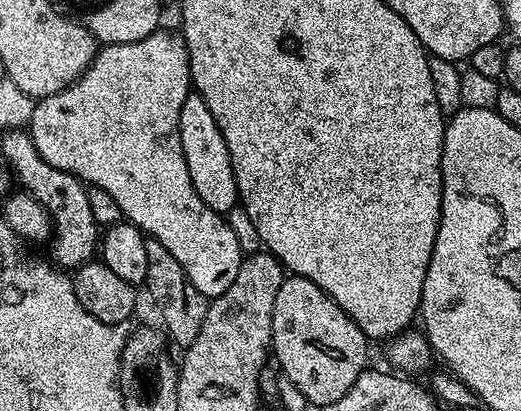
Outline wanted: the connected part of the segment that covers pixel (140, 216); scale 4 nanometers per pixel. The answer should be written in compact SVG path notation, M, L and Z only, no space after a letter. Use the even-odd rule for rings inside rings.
M162 33L149 34L144 40L132 44L103 45L89 68L71 86L41 99L35 105L34 114L28 123L28 133L36 144L36 150L40 152L40 156L44 156L44 160L48 160L48 164L52 164L52 168L67 170L70 174L81 178L83 183L104 188L104 192L109 192L112 195L112 200L116 200L116 204L120 204L123 215L129 221L133 222L143 234L164 244L164 248L168 248L168 252L172 252L172 256L176 256L176 260L180 260L180 268L184 268L188 280L200 293L207 296L217 296L230 287L232 280L236 280L236 272L240 272L244 251L242 251L241 244L238 243L237 232L226 223L227 219L223 215L217 214L212 208L208 208L208 204L204 204L204 200L200 200L196 188L192 188L192 176L188 176L188 164L184 160L184 148L178 131L180 108L186 97L192 92L190 55L186 53L185 41L177 33L174 33L175 35Z

